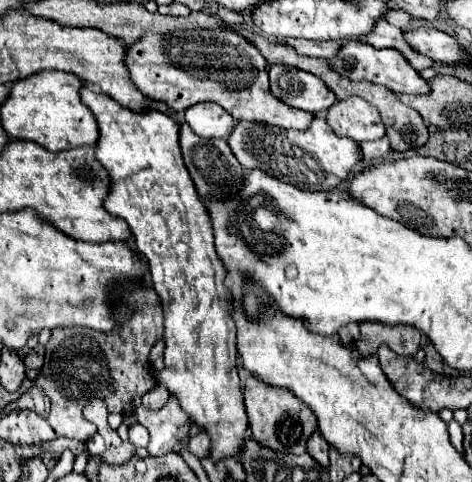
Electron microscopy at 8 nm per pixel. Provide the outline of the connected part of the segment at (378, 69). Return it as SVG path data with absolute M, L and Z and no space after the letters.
M358 40L347 42L339 51L339 55L333 59L333 69L353 81L371 81L377 85L385 85L387 89L395 93L419 93L425 95L429 93L429 83L411 67L411 63L399 53L397 49L385 48L376 49L367 43Z

